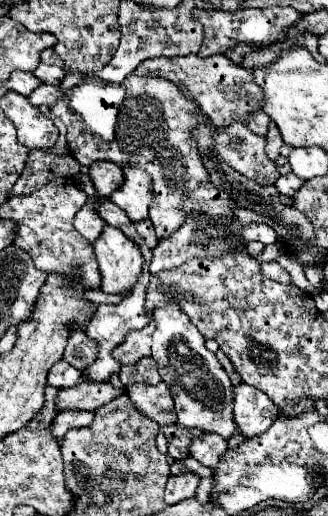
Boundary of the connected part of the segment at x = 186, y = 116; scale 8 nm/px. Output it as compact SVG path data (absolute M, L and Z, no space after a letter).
M134 73L120 85L86 77L80 85L66 91L50 111L66 125L68 149L82 165L92 165L98 159L114 163L128 161L150 173L154 191L150 219L158 239L172 235L184 223L180 205L184 205L188 193L200 181L208 179L208 173L192 139L200 109L194 101L182 97L176 85L161 77L136 77Z

